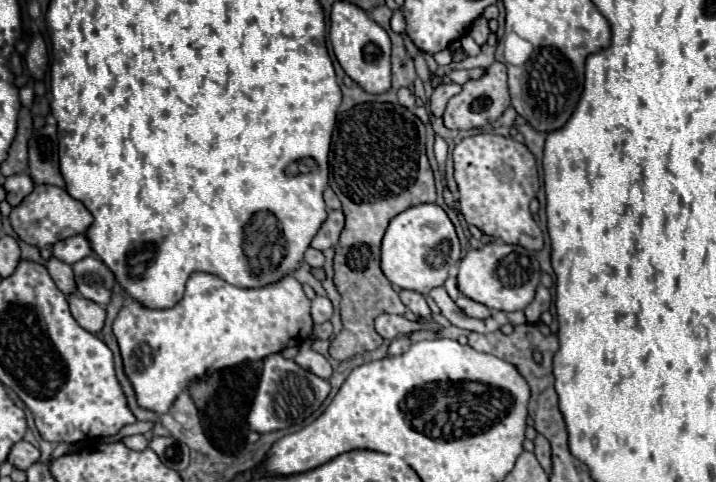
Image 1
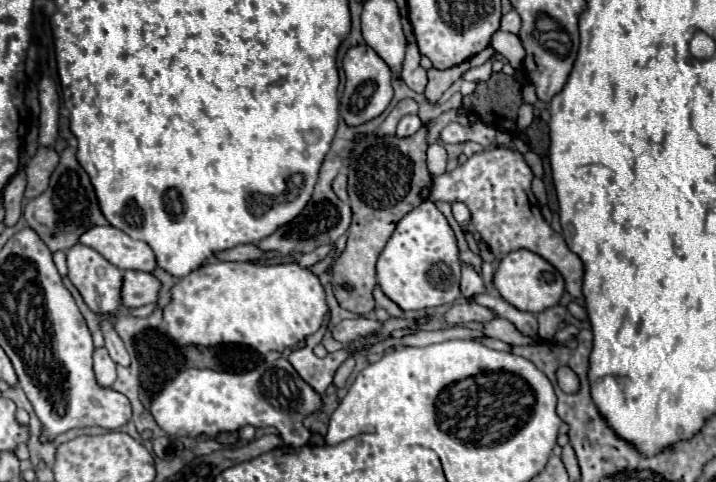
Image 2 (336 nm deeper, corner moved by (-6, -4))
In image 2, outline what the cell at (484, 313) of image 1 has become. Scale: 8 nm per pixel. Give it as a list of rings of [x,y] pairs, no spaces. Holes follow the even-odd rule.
[[[462,266],[462,282],[460,282],[462,296],[472,300],[476,294],[486,294],[486,284],[480,274],[476,274],[470,266]]]

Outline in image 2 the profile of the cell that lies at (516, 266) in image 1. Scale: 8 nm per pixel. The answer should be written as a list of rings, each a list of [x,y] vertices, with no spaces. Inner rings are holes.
[[[514,250],[500,260],[498,270],[494,272],[494,288],[514,308],[536,314],[540,310],[546,310],[548,306],[558,304],[564,292],[564,280],[560,272],[552,264],[548,264],[544,258],[540,258],[538,254],[530,250]]]

